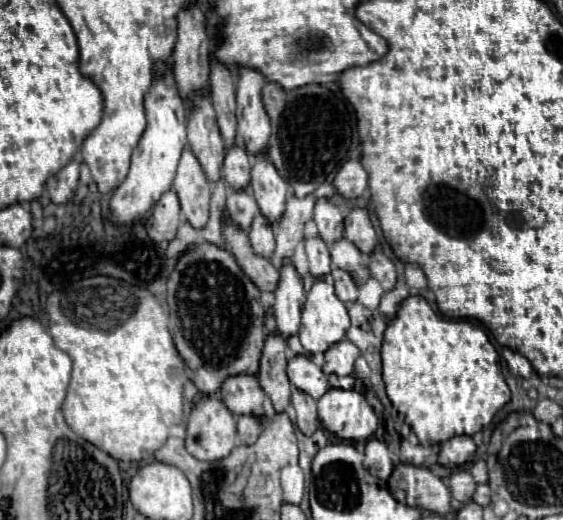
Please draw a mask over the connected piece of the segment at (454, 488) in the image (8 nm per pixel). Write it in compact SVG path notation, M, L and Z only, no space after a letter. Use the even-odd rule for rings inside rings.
M457 471L457 473L451 475L449 483L451 483L451 495L453 495L453 499L457 499L461 503L469 503L471 501L471 497L475 493L475 487L477 487L475 481L473 481L473 477L471 477L471 473Z

